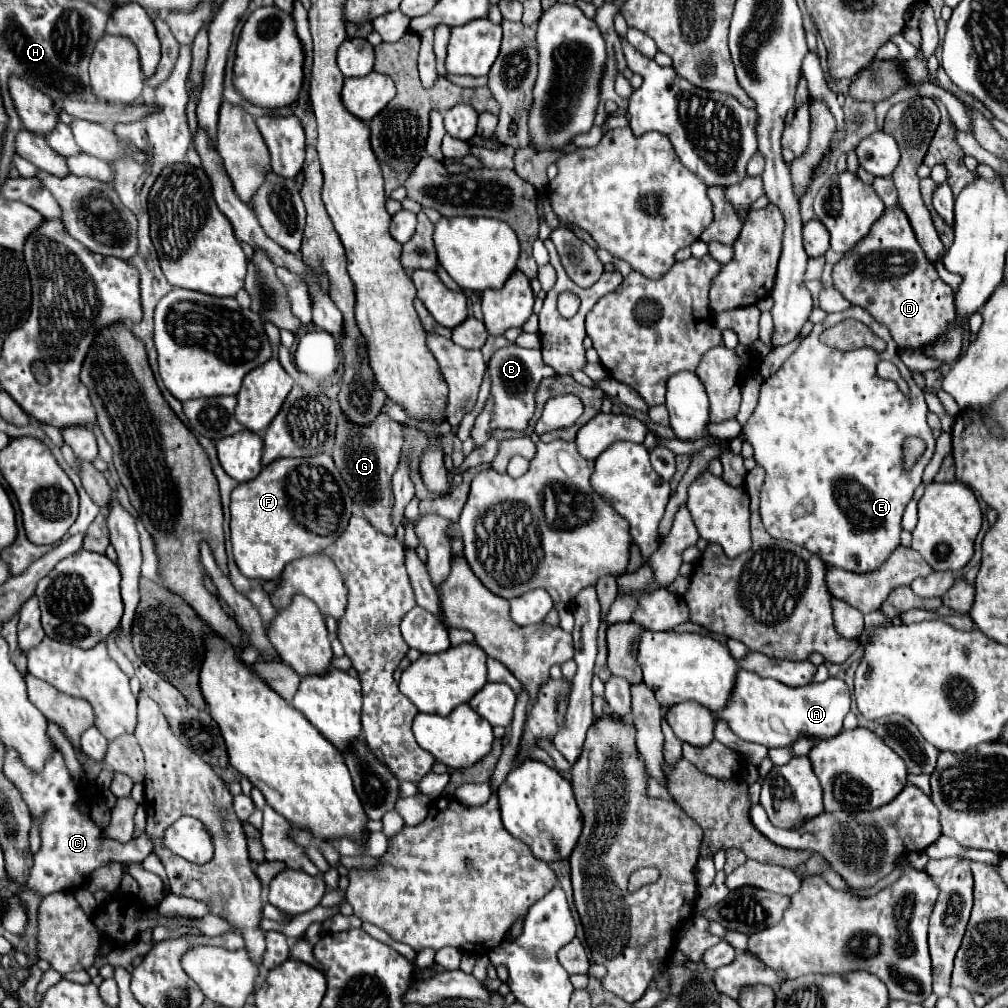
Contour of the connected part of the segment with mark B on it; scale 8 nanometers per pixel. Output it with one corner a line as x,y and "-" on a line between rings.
506,345
498,349
488,361
488,375
492,381
490,397
486,399
486,405
476,417
476,425
472,429
472,439
476,441
476,447
482,447
494,429
524,431
536,411
538,385
542,379
554,377
554,369
542,361
540,351
522,349
518,345

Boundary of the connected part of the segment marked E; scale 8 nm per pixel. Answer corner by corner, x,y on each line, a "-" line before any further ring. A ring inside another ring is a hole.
852,305
846,313
830,313
822,323
816,323
812,333
786,359
786,363
762,383
760,399
754,415
742,427
746,439
754,447
754,459
766,469
766,481
760,495
760,513
766,531
776,539
802,545
820,555
828,565
868,573
878,569
888,555
900,545
902,513
922,483
922,473
934,453
934,435
926,423
926,401
922,389
912,381
910,369
900,361
894,339
888,329
876,323
862,307
-
842,319
862,321
876,337
886,341
886,353
876,353
872,347
858,351
838,351
822,345
818,335
-
880,361
892,361
902,379
910,387
910,399
894,381
882,379
876,373
-
908,435
926,441
926,451
914,469
902,471
902,443

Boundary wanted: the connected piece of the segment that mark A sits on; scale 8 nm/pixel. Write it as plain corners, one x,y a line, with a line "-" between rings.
738,669
738,681
726,709
718,709
718,713
712,711
712,715
718,721
726,721
740,739
772,749
790,745
802,735
830,739
842,731
842,721
848,711
850,691
842,679
829,677
822,683
808,683
806,687
788,687
774,679
762,679
758,673

